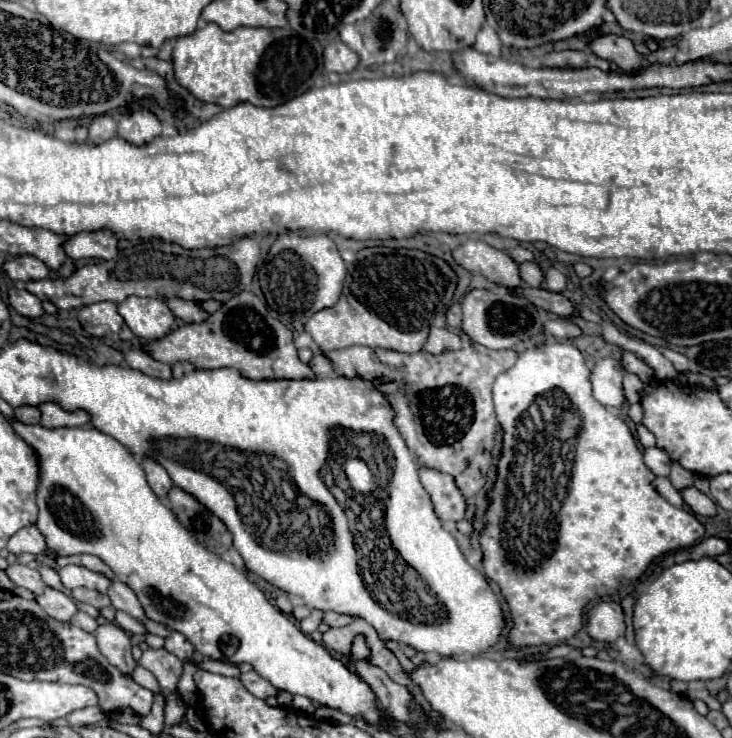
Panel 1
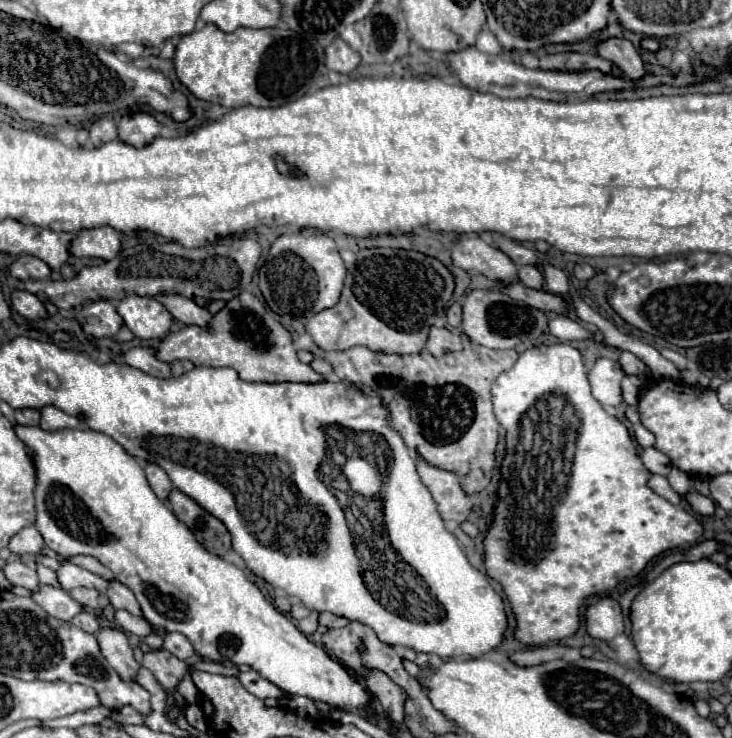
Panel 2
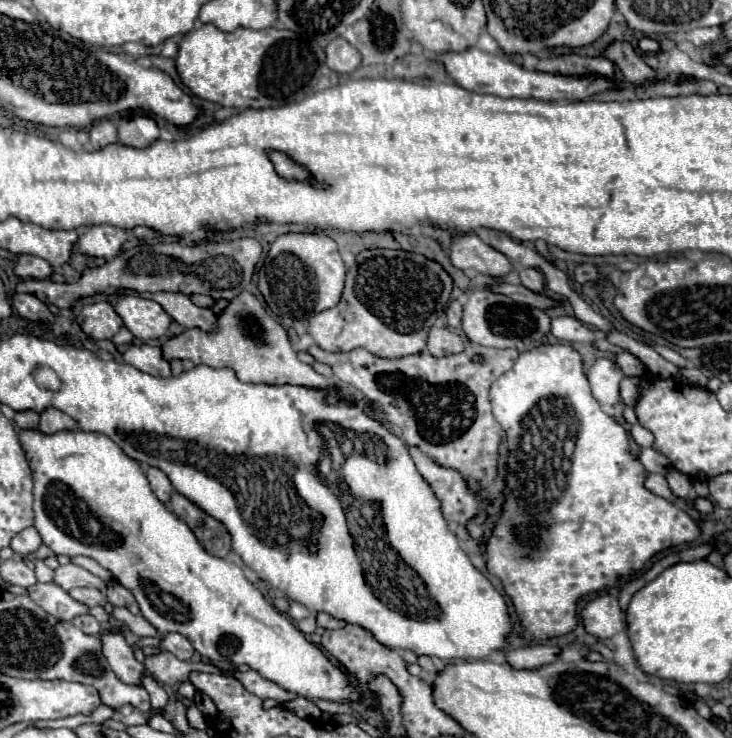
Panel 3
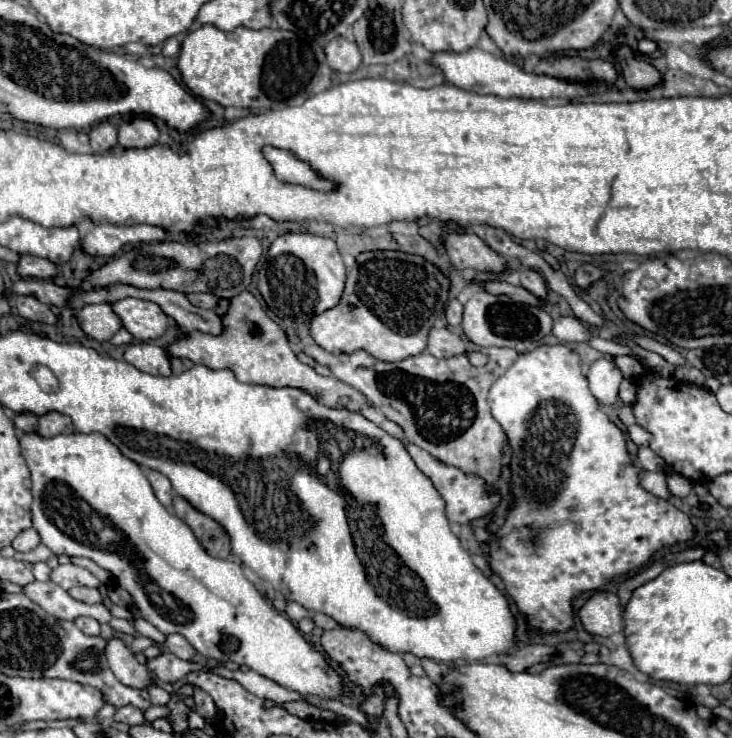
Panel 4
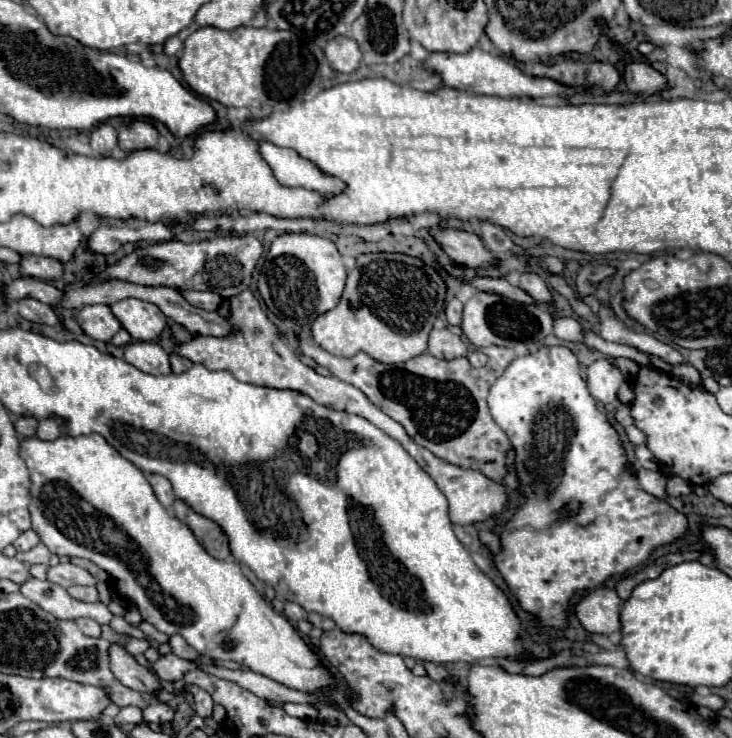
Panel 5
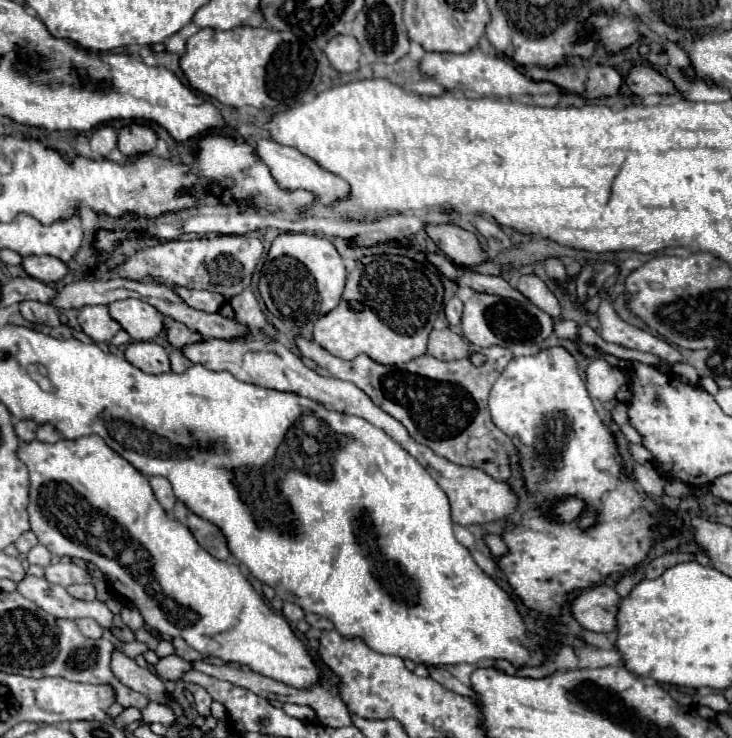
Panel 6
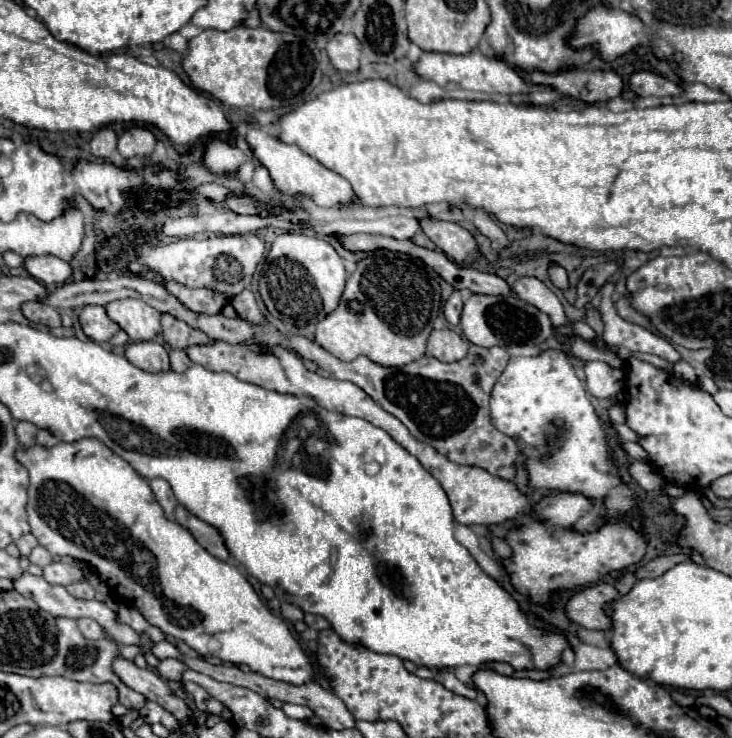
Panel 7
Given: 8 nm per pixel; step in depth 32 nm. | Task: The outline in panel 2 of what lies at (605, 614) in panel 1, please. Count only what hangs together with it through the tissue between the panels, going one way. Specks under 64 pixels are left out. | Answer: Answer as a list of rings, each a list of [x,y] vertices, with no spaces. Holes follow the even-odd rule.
[[[604,596],[586,608],[586,632],[598,640],[612,640],[624,632],[624,616],[620,604],[612,596]]]

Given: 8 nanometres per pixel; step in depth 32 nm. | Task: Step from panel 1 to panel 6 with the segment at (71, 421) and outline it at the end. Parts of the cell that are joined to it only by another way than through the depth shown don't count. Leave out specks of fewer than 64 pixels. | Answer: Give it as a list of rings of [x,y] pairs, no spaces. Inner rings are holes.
[[[44,424],[44,426],[40,426],[40,428],[38,428],[36,440],[40,440],[40,442],[46,442],[46,444],[54,444],[58,438],[60,438],[60,434],[56,432],[56,428],[54,428],[54,426],[50,426],[50,424]]]

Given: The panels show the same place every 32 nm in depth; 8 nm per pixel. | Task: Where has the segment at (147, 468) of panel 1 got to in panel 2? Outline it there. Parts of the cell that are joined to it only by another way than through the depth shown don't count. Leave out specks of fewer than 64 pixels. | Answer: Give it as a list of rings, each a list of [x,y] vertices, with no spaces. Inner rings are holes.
[[[144,464],[144,472],[146,472],[146,478],[148,478],[150,488],[154,490],[154,494],[160,500],[166,500],[168,494],[170,494],[170,490],[174,488],[172,482],[170,482],[170,478],[168,478],[168,474],[160,466],[156,466],[156,464]]]

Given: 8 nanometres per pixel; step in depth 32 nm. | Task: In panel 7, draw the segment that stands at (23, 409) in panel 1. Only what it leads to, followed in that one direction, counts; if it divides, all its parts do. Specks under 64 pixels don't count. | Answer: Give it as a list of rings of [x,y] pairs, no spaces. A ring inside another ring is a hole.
[[[18,422],[18,424],[16,424],[16,436],[18,436],[22,448],[34,446],[34,442],[36,442],[36,432],[38,432],[38,428],[36,428],[34,424],[30,424],[30,422]]]

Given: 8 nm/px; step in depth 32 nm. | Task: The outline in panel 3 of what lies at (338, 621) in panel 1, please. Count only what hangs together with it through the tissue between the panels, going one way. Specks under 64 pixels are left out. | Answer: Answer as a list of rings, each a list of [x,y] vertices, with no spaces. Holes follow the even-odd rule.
[[[318,612],[318,614],[316,614],[316,622],[318,622],[318,626],[322,626],[322,628],[342,628],[342,626],[344,626],[344,622],[340,622],[340,620],[332,618],[330,614],[324,614],[324,612]]]

